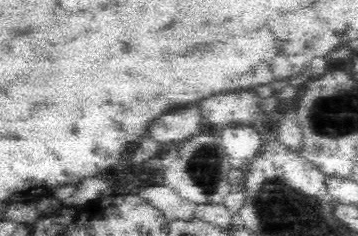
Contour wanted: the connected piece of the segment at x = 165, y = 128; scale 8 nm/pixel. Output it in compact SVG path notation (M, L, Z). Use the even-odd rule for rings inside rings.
M190 106L162 115L156 119L156 123L152 123L148 133L162 143L178 146L181 141L196 137L206 130L201 111L196 106Z

